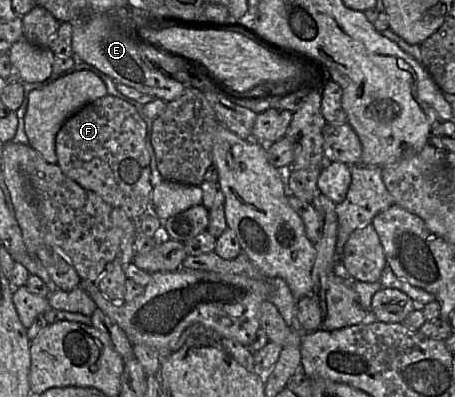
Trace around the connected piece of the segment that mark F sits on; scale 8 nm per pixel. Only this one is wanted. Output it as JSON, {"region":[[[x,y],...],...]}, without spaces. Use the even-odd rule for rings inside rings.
{"region":[[[107,94],[88,103],[64,122],[55,140],[57,165],[68,178],[139,222],[151,210],[153,190],[146,134],[147,125],[136,108]]]}

